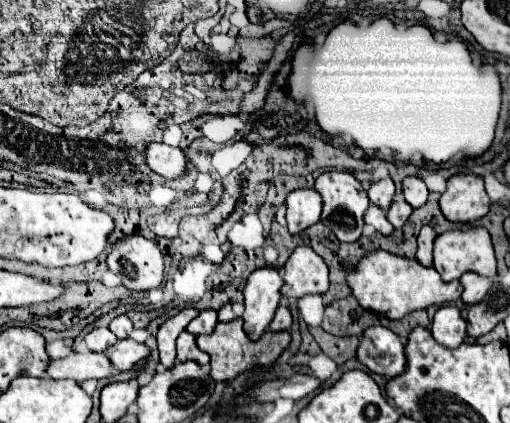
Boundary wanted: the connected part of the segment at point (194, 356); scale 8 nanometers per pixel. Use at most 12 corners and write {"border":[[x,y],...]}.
{"border":[[178,336],[178,360],[208,364],[210,356],[196,346],[196,336]]}

